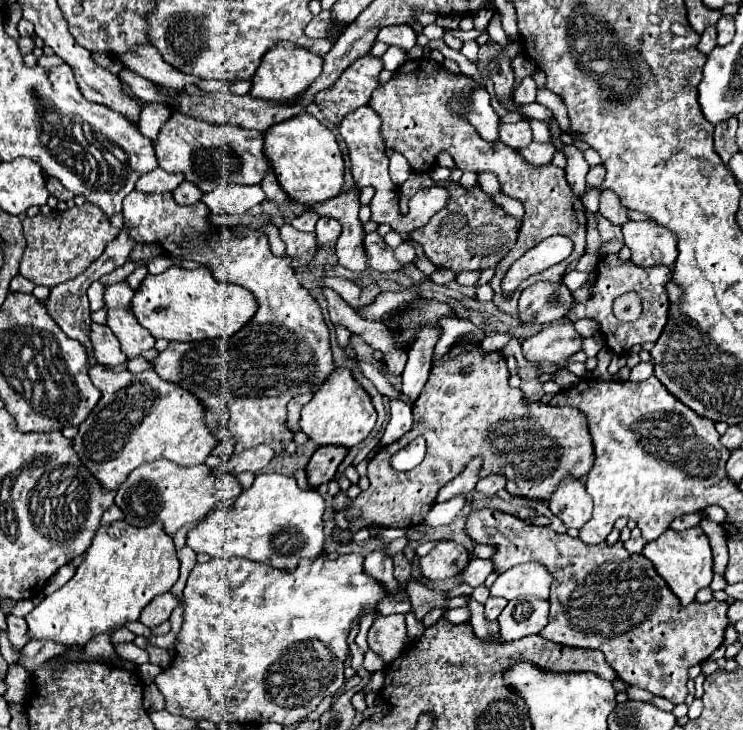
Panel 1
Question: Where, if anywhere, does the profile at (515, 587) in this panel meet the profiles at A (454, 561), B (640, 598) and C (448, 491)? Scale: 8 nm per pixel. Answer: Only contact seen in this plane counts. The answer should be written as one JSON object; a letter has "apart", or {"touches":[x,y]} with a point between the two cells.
{"A":"apart","B":{"touches":[541,564]},"C":"apart"}

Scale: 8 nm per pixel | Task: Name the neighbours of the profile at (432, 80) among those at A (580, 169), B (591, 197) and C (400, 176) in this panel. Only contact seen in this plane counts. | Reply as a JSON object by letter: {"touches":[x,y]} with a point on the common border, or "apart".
{"A":{"touches":[569,184]},"B":{"touches":[583,205]},"C":{"touches":[406,159]}}

